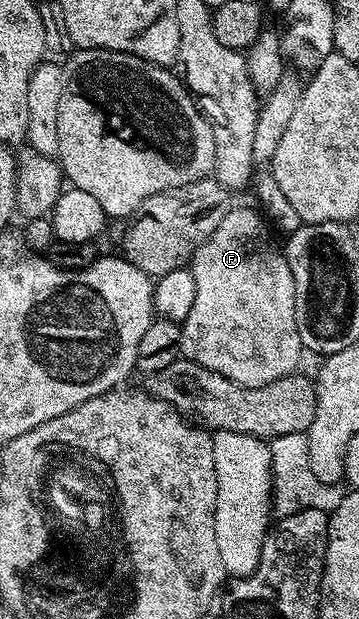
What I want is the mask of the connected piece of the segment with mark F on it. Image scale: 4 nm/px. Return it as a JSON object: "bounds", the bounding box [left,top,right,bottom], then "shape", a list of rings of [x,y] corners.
{"bounds":[179,206,301,387],"shape":[[[236,206],[217,225],[215,232],[202,243],[195,251],[195,258],[189,264],[189,270],[193,273],[193,281],[196,285],[196,293],[193,297],[193,309],[189,309],[189,317],[183,320],[181,326],[183,336],[179,342],[182,358],[191,359],[194,363],[200,363],[202,367],[213,369],[225,377],[232,379],[235,383],[240,383],[243,387],[263,387],[266,383],[277,381],[283,375],[290,375],[296,370],[299,363],[299,351],[301,344],[297,333],[297,321],[295,320],[295,286],[293,285],[293,273],[287,263],[286,254],[279,251],[271,244],[271,235],[268,224],[264,216],[258,210],[250,211],[247,207]]]}

